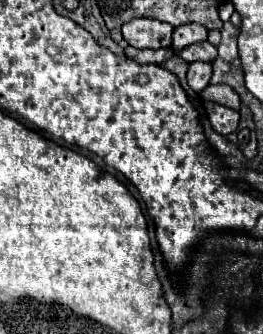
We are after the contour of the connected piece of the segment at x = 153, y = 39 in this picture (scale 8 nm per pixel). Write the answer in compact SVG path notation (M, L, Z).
M134 18L122 26L122 34L134 48L170 48L172 30L168 24L150 18Z

